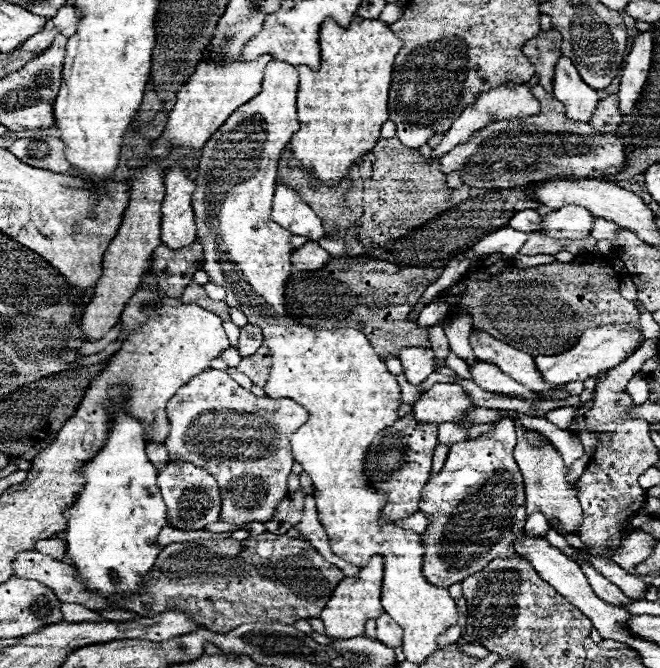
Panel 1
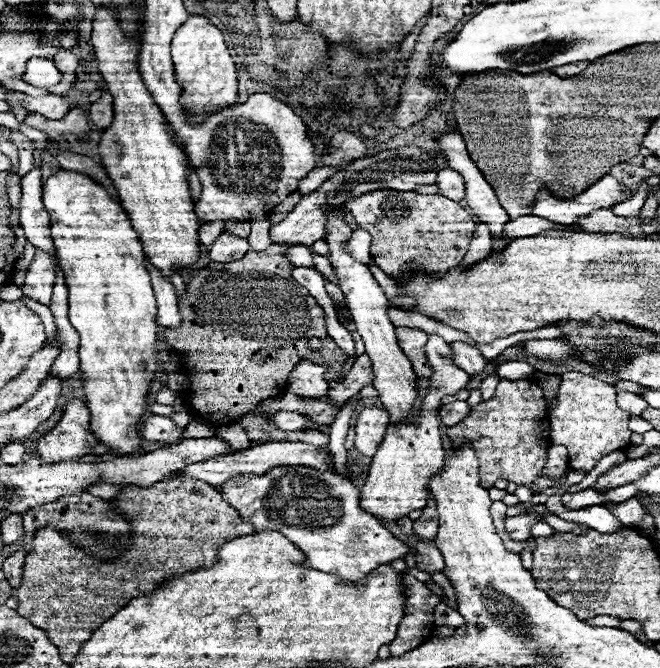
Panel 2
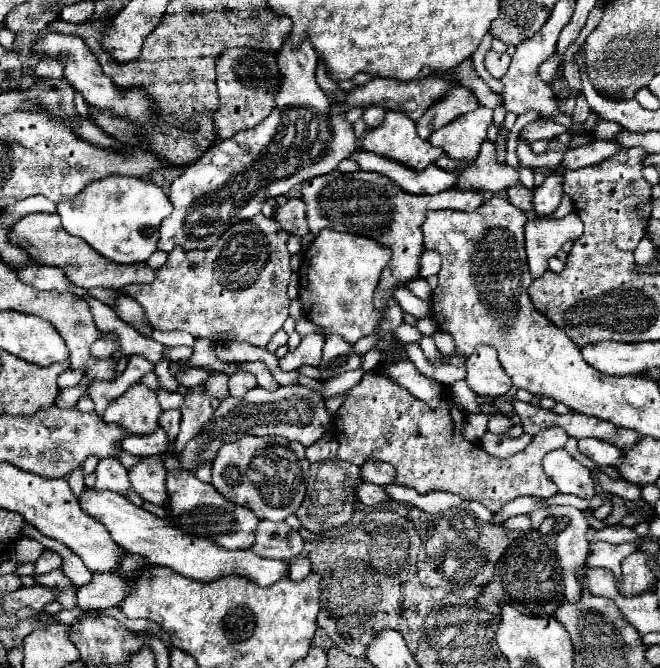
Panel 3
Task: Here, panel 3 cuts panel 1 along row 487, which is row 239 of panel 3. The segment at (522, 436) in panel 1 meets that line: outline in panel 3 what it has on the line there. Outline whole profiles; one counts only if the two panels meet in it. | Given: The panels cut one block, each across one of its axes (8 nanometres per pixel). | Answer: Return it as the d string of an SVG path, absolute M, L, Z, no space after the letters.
M576 212L566 218L536 218L526 222L526 254L532 278L542 276L548 270L548 258L556 256L558 250L568 240L576 240L582 236L582 220Z

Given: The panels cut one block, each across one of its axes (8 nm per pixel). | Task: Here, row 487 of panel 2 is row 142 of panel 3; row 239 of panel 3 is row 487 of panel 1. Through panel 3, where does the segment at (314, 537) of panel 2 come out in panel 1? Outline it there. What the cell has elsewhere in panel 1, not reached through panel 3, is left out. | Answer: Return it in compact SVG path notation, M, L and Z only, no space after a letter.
M166 462L166 468L158 474L158 486L168 508L170 526L178 530L204 530L208 524L220 520L222 496L216 484L216 478L204 468L198 468L190 462Z

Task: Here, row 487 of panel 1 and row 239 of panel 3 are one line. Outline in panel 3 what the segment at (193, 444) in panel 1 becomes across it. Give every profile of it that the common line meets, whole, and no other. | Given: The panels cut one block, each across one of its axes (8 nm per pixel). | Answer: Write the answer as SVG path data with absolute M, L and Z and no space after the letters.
M256 214L250 220L242 220L226 234L222 234L216 246L208 250L182 250L176 246L168 252L166 264L158 270L158 278L152 284L144 286L124 286L122 290L114 290L118 294L128 294L144 304L146 318L152 328L158 330L184 330L194 338L208 338L208 340L240 340L252 346L264 348L270 338L282 328L284 320L288 318L288 280L290 280L290 252L286 250L288 234L280 228L274 216Z

